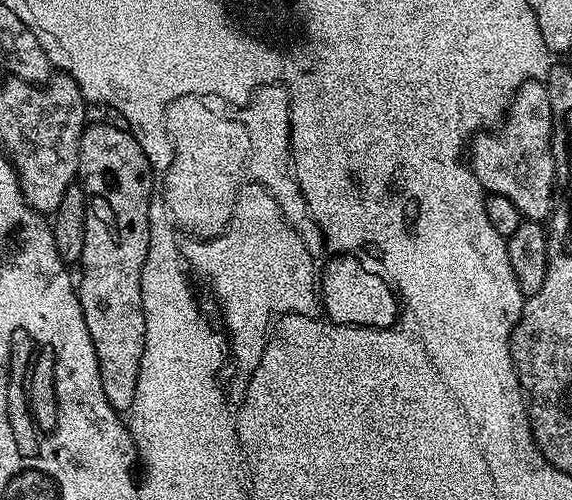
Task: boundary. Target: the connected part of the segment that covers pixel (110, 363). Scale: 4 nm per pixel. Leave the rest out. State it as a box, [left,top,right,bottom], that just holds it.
[77,121,153,413]

